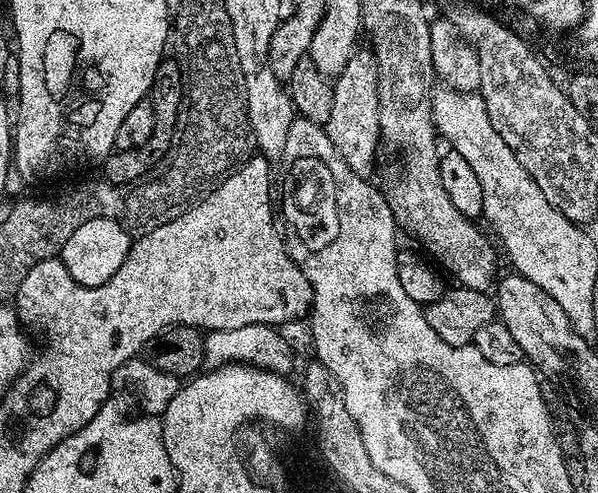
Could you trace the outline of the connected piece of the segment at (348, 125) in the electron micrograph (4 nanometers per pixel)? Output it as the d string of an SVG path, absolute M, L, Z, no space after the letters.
M360 48L350 56L346 68L336 75L332 91L334 104L330 107L330 120L326 129L334 148L350 164L358 176L368 178L376 162L376 149L381 149L380 125L378 124L378 68L371 49Z

